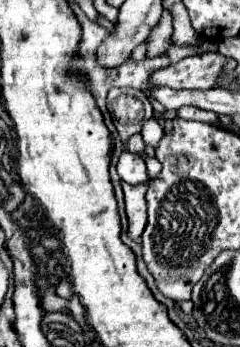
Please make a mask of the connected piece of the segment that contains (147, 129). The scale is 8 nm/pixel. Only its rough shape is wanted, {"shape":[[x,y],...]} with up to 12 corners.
{"shape":[[154,117],[140,131],[144,143],[156,147],[162,139],[162,125]]}

